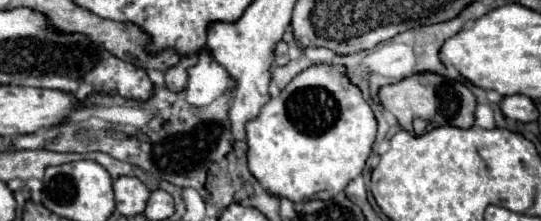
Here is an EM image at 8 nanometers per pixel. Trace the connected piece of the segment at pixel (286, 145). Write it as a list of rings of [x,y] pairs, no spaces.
[[[311,66],[299,72],[279,96],[271,98],[257,114],[257,118],[245,124],[247,130],[247,166],[257,182],[275,196],[289,198],[293,202],[311,200],[321,194],[339,194],[345,186],[361,174],[365,160],[371,154],[377,120],[371,106],[363,100],[361,90],[349,80],[349,74],[343,66]]]

